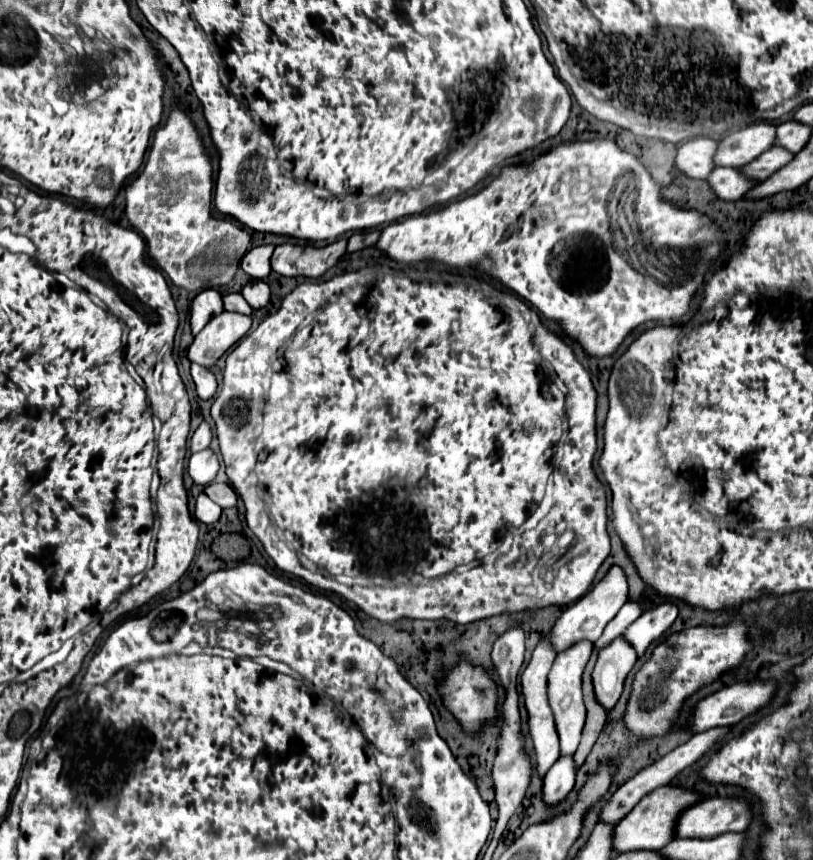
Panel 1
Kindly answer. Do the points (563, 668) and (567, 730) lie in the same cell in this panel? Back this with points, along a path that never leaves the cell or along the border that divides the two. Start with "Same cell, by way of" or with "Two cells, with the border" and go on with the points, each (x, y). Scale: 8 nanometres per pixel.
Same cell, by way of (556, 707)

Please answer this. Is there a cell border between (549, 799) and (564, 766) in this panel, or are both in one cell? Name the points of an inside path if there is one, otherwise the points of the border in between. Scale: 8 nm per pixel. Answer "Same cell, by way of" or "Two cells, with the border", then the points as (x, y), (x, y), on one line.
Same cell, by way of (550, 796)

